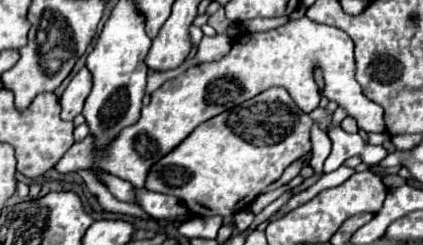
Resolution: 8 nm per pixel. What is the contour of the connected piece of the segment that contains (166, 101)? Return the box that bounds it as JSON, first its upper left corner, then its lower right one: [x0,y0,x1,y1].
[98,19,386,189]

